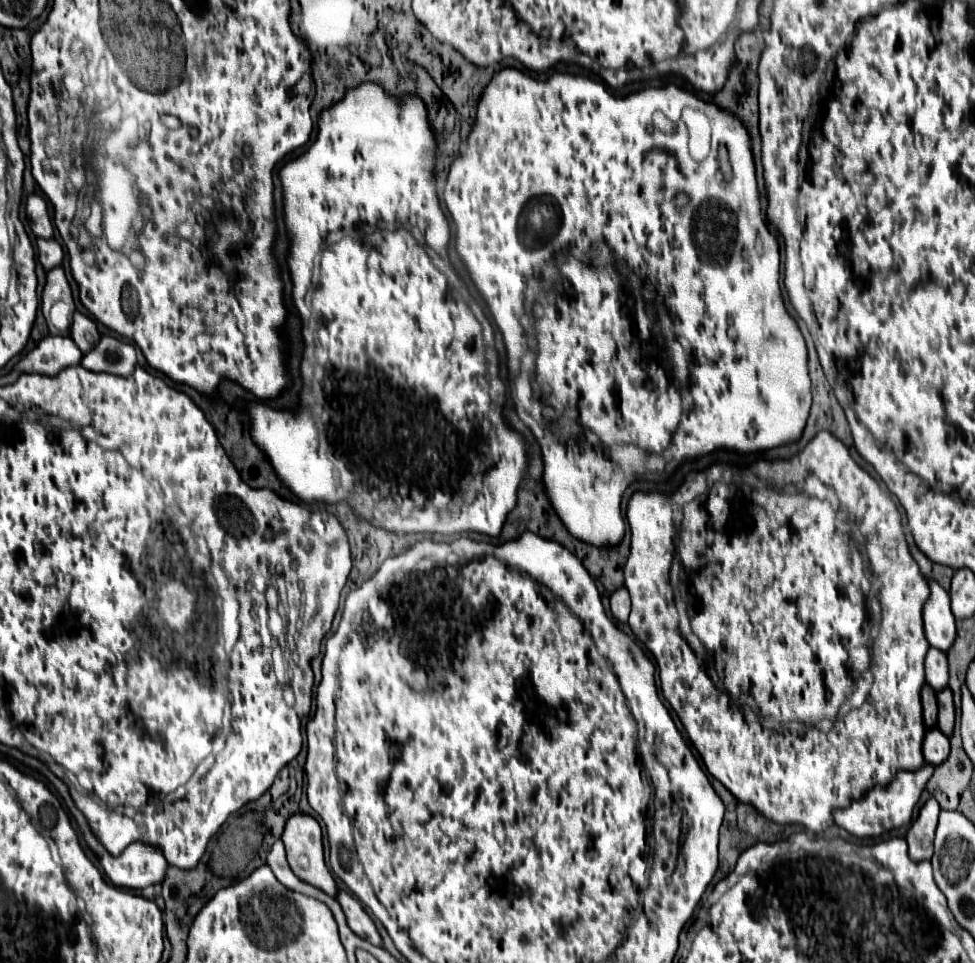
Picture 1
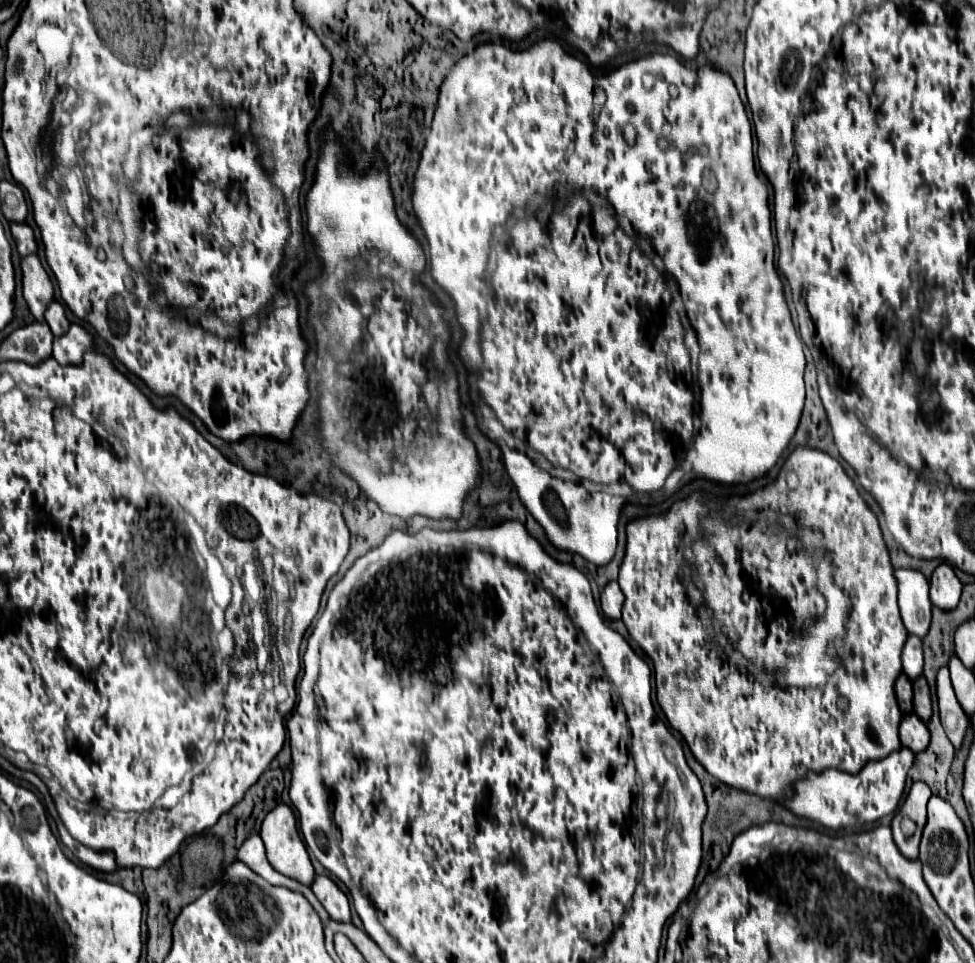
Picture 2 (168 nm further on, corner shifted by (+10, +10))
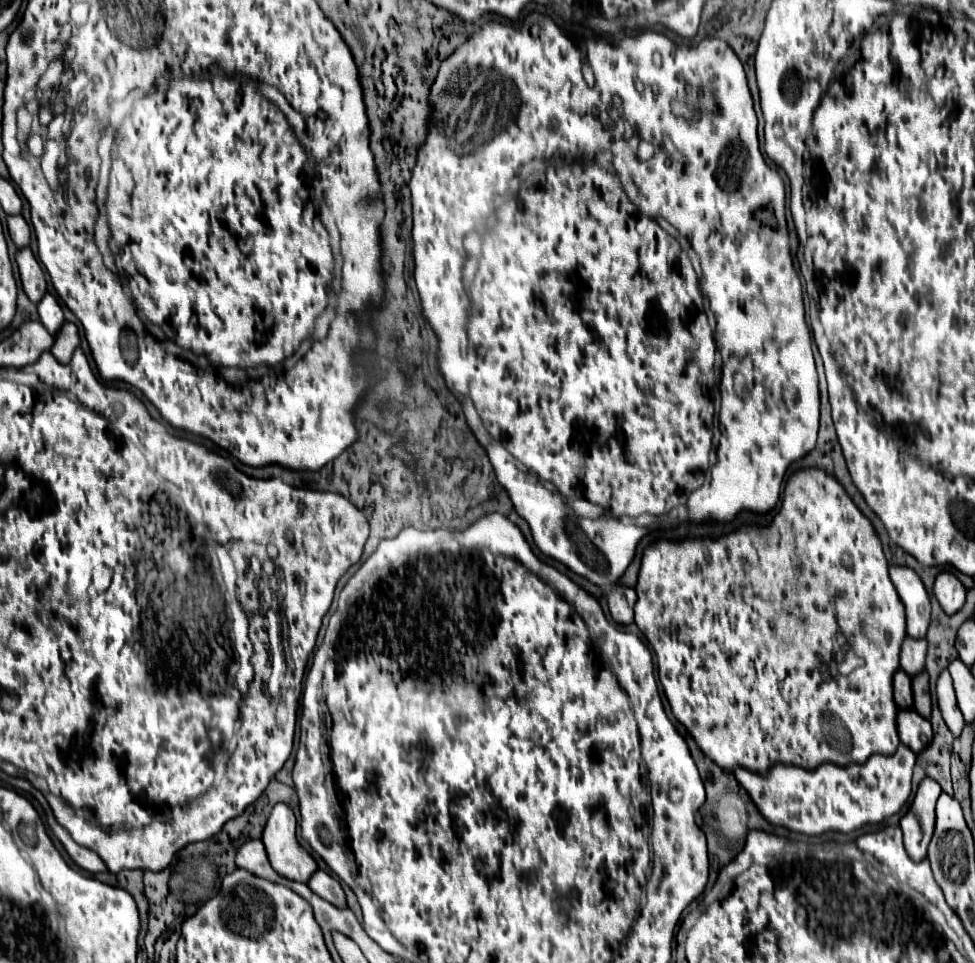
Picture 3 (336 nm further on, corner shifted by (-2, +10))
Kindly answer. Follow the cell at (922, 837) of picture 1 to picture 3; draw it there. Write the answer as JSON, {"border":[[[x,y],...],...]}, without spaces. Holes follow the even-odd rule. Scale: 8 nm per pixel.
{"border":[[[924,779],[908,813],[900,819],[904,847],[912,861],[922,861],[926,857],[926,849],[934,833],[934,807],[940,793],[942,789],[934,779]]]}

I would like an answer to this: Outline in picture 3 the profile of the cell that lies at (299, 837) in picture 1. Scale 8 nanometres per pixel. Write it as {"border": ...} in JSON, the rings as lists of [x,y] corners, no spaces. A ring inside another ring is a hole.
{"border":[[[278,803],[272,809],[262,839],[272,869],[282,877],[306,883],[318,869],[312,855],[296,839],[296,817],[288,805]]]}

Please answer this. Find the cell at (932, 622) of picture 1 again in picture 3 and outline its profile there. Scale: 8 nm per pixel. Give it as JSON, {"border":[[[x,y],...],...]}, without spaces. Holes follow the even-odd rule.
{"border":[[[890,567],[890,579],[906,609],[906,635],[926,637],[930,623],[930,601],[920,577],[908,567]]]}

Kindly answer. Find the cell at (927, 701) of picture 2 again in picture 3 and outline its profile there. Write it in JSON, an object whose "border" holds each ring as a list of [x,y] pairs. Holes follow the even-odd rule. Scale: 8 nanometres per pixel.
{"border":[[[920,671],[912,677],[912,693],[914,693],[914,709],[930,719],[930,689],[928,689],[928,673]]]}

